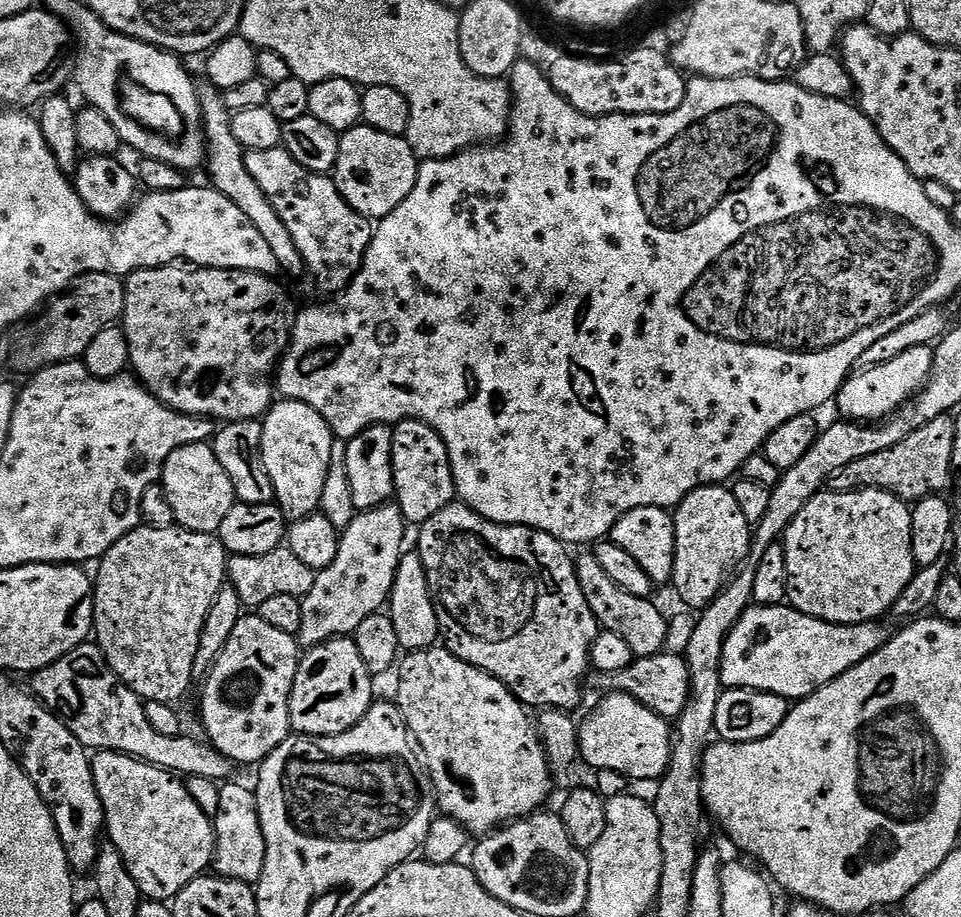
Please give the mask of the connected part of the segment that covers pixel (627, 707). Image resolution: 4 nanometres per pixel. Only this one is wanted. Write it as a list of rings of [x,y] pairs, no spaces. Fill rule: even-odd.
[[[609,691],[605,696],[608,697],[605,700],[598,701],[596,709],[584,721],[582,719],[579,721],[579,759],[583,763],[585,760],[592,767],[592,770],[614,770],[618,774],[628,777],[629,781],[632,782],[636,782],[636,780],[659,781],[660,777],[668,769],[668,763],[672,757],[674,732],[670,727],[669,721],[624,692]]]

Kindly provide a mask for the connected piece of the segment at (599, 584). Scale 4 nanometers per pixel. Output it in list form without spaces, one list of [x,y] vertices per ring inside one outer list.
[[[594,554],[580,557],[577,555],[574,563],[578,574],[578,586],[582,586],[582,594],[586,594],[586,602],[603,631],[613,632],[618,634],[618,638],[623,638],[636,658],[657,656],[659,652],[665,651],[668,624],[664,621],[663,614],[651,604],[651,599],[630,594],[622,590],[618,582],[606,578],[606,570],[602,570],[602,565]]]

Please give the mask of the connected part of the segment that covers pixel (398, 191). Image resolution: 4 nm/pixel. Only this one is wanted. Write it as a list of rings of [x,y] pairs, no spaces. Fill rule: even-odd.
[[[357,126],[340,136],[334,179],[342,198],[354,211],[367,216],[369,221],[379,222],[404,201],[406,194],[410,194],[410,190],[414,190],[417,167],[418,157],[405,137],[382,134],[382,130],[374,130],[367,126]]]

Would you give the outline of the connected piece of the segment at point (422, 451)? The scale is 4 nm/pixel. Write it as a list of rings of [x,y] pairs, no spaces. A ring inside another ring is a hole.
[[[402,420],[392,428],[392,465],[394,466],[394,503],[409,525],[426,523],[438,510],[457,499],[446,442],[421,420]]]

